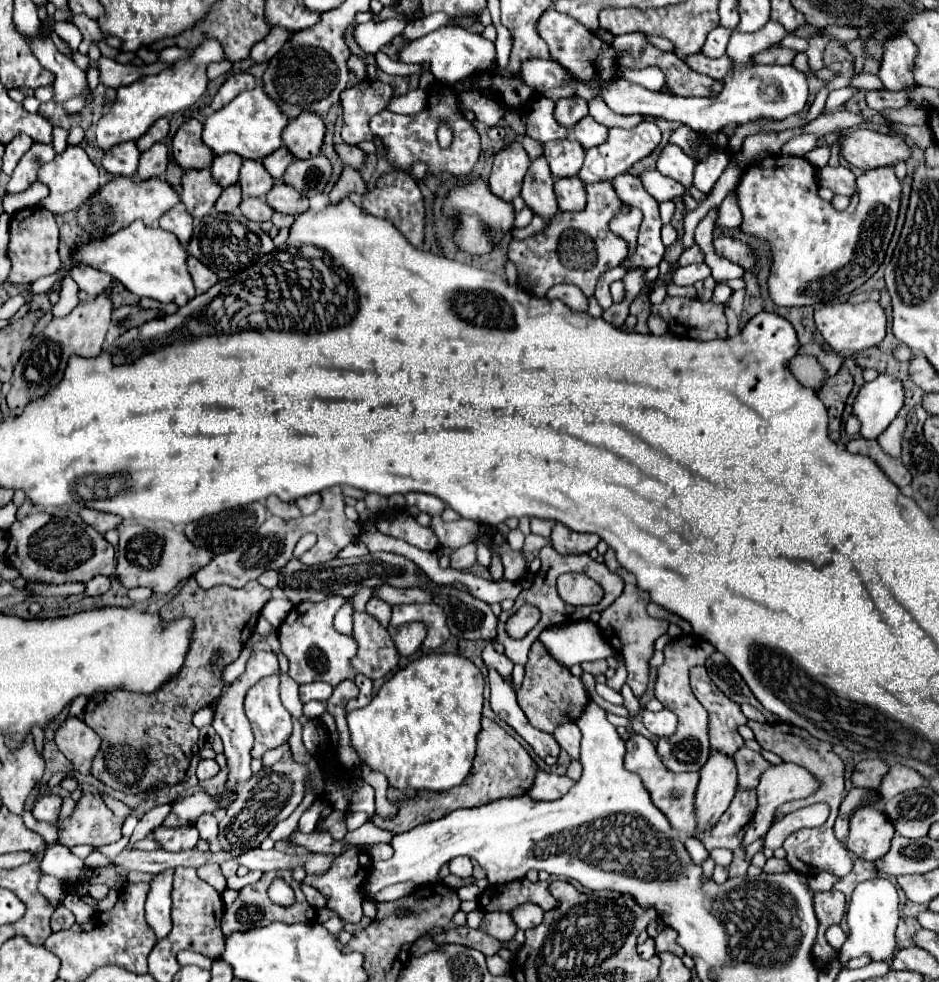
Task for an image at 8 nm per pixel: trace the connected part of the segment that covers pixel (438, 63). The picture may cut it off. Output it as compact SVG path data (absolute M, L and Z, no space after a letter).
M440 27L430 35L416 41L408 41L400 51L400 61L404 63L428 63L436 81L442 85L452 85L466 75L478 75L496 67L496 47L486 37L466 31L462 27Z

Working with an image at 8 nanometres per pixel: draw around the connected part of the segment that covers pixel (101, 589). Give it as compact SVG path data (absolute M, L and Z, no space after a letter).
M98 575L86 583L86 595L90 595L90 597L104 595L108 589L110 589L110 579L104 575Z

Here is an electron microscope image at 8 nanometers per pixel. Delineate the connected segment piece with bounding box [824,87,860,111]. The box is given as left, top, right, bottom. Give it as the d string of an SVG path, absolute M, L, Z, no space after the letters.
M844 87L844 89L836 89L836 91L832 91L830 95L828 95L828 101L826 101L826 111L832 111L832 109L838 109L840 105L844 105L850 97L854 97L856 93L858 93L860 89L856 89L856 87Z

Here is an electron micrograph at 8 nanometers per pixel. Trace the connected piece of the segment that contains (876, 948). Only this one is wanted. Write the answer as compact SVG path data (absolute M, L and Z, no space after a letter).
M874 877L864 883L860 883L850 899L846 921L848 921L848 939L840 949L840 959L842 963L848 963L854 957L860 957L868 953L872 961L888 961L894 951L896 951L896 931L900 921L899 917L899 896L896 887L884 879L884 877Z

